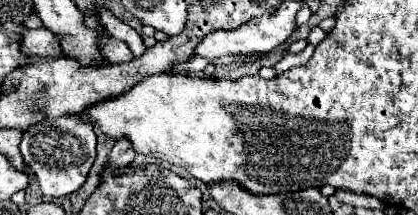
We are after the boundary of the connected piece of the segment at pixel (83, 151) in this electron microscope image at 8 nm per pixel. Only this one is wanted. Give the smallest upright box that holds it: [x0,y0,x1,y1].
[20,116,96,196]

